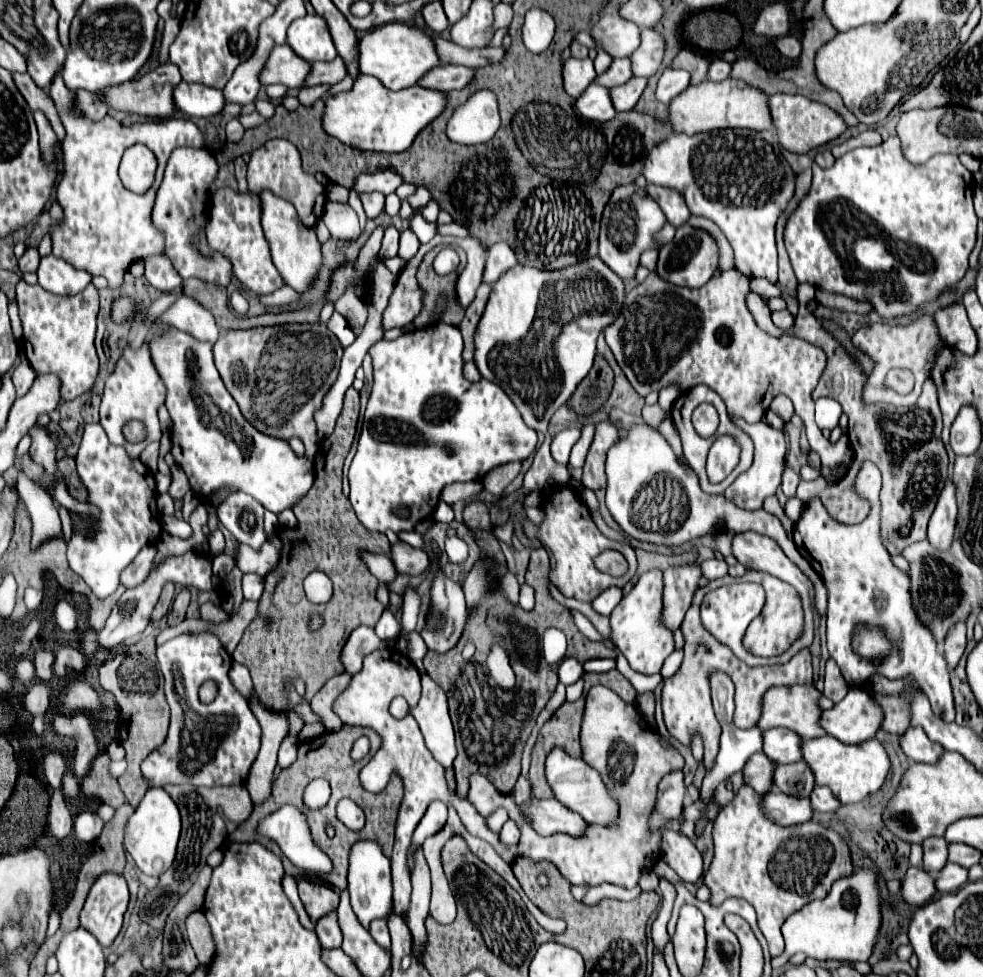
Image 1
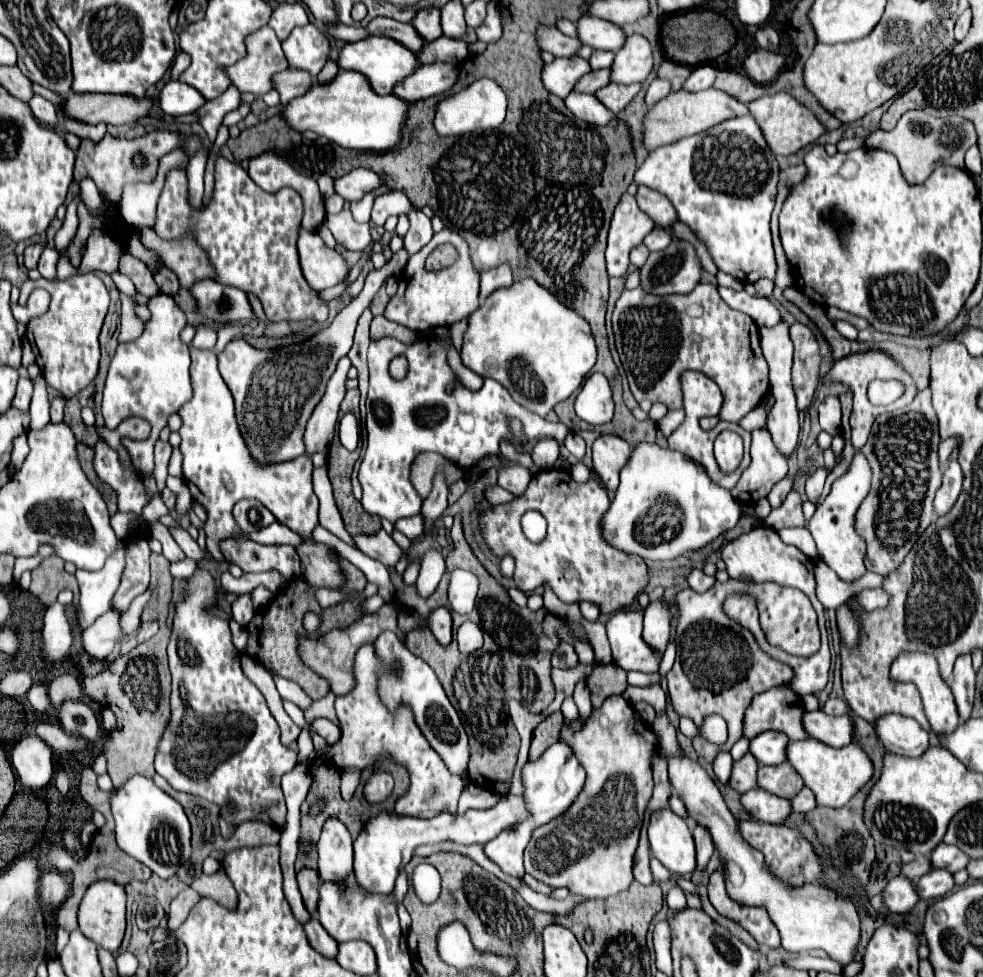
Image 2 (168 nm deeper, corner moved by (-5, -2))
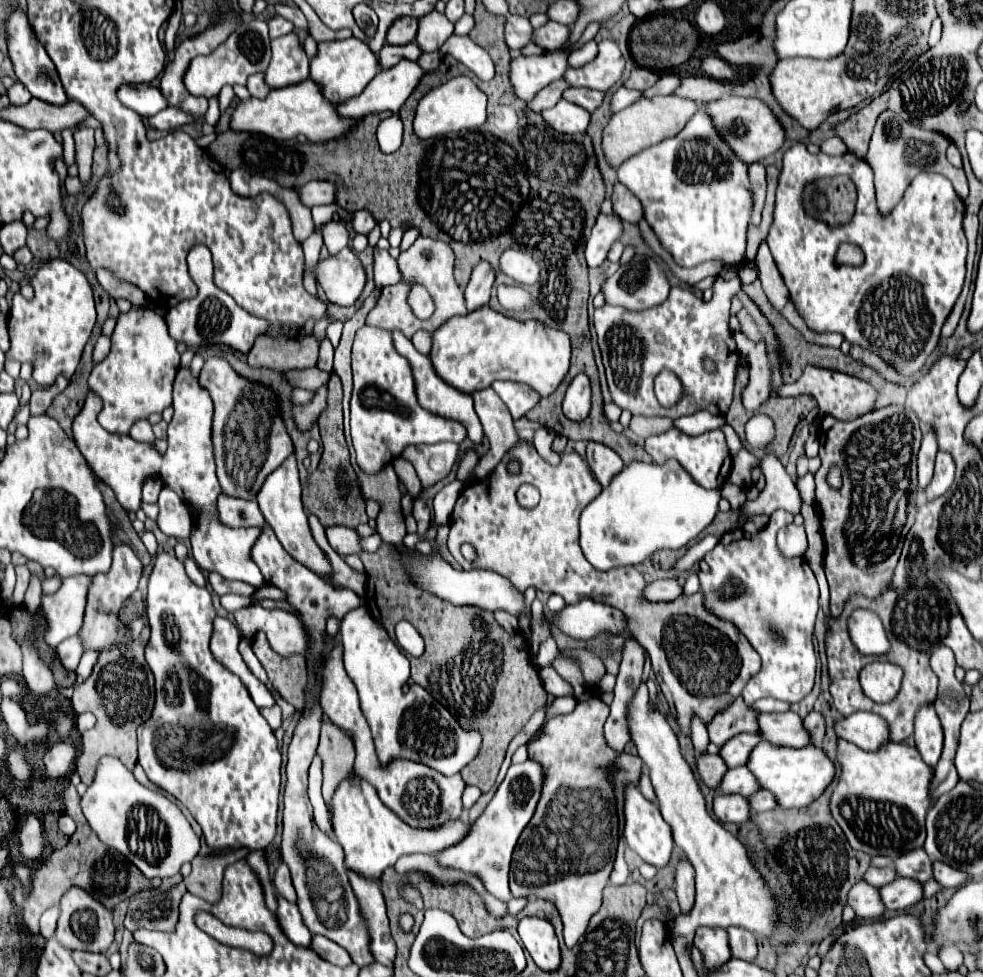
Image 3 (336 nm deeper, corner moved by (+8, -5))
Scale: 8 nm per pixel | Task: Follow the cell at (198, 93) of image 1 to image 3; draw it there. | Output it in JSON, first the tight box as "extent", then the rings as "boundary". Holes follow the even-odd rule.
{"extent":[117,84,167,118],"boundary":[[[125,84],[119,86],[117,98],[123,106],[135,110],[143,118],[149,118],[157,114],[159,110],[167,108],[167,102],[163,102],[163,94],[159,94],[159,88],[149,84]]]}

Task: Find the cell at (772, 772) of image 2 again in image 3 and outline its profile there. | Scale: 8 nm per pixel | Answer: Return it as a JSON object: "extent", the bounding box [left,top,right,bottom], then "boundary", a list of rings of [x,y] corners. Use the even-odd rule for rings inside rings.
{"extent":[717,766,759,796],"boundary":[[[745,766],[727,770],[717,792],[721,794],[741,794],[741,796],[751,796],[755,790],[759,790],[759,784],[755,782],[755,778],[751,778],[751,772]]]}

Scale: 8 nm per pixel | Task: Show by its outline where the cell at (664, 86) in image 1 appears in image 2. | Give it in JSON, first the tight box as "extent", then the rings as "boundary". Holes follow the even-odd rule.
{"extent":[646,79,672,107],"boundary":[[[654,79],[648,87],[648,93],[646,93],[646,103],[652,107],[654,103],[658,103],[660,99],[664,99],[668,93],[672,91],[672,85],[668,79]]]}

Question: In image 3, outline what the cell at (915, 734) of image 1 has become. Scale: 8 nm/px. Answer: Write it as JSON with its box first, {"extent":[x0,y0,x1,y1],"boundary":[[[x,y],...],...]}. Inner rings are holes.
{"extent":[835,712,889,750],"boundary":[[[855,712],[835,722],[835,734],[863,750],[877,750],[883,742],[889,742],[887,722],[877,714]]]}

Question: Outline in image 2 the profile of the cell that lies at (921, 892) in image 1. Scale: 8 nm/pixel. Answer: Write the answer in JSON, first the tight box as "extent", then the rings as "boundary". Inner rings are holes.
{"extent":[884,875,920,913],"boundary":[[[904,875],[892,879],[888,887],[884,889],[884,905],[892,913],[908,913],[916,907],[920,901],[920,895],[916,891],[916,883],[912,879],[906,879]]]}

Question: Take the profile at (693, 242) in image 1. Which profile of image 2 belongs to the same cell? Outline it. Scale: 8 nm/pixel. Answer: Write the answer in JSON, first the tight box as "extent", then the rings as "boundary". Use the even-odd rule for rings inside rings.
{"extent":[640,239,702,295],"boundary":[[[676,239],[658,253],[650,253],[646,265],[640,269],[642,287],[646,291],[652,291],[654,295],[670,295],[670,293],[690,293],[702,279],[702,265],[696,255],[696,249],[692,243]]]}

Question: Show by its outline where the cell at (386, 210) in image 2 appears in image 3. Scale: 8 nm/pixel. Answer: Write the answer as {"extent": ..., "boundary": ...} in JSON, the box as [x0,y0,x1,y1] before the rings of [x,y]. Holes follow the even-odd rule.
{"extent":[353,210,375,234],"boundary":[[[359,210],[353,214],[353,230],[357,234],[369,234],[375,228],[375,220],[371,218],[371,214],[367,210]]]}

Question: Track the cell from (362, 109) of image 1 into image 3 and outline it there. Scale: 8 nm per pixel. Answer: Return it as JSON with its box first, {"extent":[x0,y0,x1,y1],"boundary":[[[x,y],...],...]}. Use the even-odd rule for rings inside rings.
{"extent":[229,80,357,142],"boundary":[[[305,80],[295,86],[271,90],[267,94],[267,98],[263,98],[263,100],[259,100],[259,98],[239,100],[239,104],[235,106],[235,110],[231,114],[229,128],[237,130],[237,132],[265,134],[275,140],[291,140],[297,134],[303,134],[311,142],[327,142],[327,138],[335,138],[335,134],[343,134],[343,130],[347,130],[347,126],[353,126],[355,122],[357,120],[341,118],[337,114],[335,106],[331,106],[331,102],[327,102],[321,96],[319,86],[315,86],[311,80]]]}

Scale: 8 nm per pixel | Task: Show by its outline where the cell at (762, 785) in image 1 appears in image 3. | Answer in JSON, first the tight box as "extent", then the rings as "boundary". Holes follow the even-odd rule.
{"extent":[697,754,727,788],"boundary":[[[697,754],[697,774],[699,778],[709,786],[709,788],[717,788],[719,786],[719,778],[723,778],[723,774],[727,772],[727,766],[723,766],[723,760],[719,756],[711,756],[711,754]]]}

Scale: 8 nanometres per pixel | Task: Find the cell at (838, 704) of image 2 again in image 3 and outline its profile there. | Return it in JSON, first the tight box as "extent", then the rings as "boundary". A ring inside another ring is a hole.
{"extent":[803,712,825,748],"boundary":[[[809,712],[805,716],[805,720],[803,720],[803,726],[811,736],[811,746],[819,748],[823,736],[825,736],[825,720],[823,720],[823,716],[819,712]]]}

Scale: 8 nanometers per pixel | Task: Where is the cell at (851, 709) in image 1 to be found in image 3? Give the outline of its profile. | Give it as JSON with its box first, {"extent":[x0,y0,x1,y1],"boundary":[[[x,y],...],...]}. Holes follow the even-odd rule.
{"extent":[757,710,809,748],"boundary":[[[791,710],[783,714],[759,712],[757,724],[761,738],[773,746],[791,746],[791,748],[809,746],[807,730],[803,730],[803,720]]]}

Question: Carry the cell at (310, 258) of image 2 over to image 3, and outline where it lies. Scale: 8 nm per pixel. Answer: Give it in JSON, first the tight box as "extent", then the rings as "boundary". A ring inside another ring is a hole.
{"extent":[315,246,367,306],"boundary":[[[349,246],[337,256],[317,262],[315,274],[327,300],[339,306],[353,306],[367,284],[365,268]]]}

